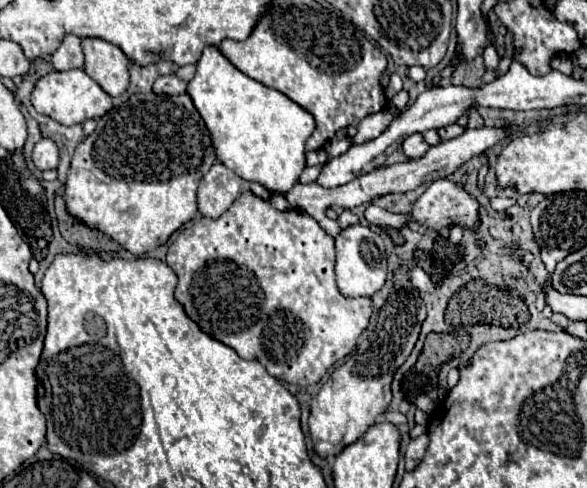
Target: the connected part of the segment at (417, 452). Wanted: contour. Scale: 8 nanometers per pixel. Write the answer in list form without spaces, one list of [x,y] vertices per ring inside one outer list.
[[[421,434],[417,438],[413,438],[409,444],[407,444],[407,450],[405,450],[405,468],[407,470],[413,470],[421,460],[423,460],[423,454],[429,446],[429,438],[427,434]]]

